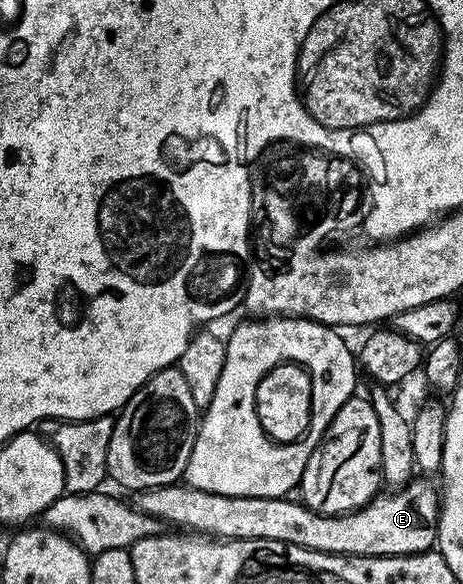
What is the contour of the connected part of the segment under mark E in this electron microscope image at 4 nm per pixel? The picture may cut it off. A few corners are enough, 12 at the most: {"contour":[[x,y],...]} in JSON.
{"contour":[[412,480],[350,514],[186,484],[133,504],[201,536],[326,554],[424,554],[441,494]]}

